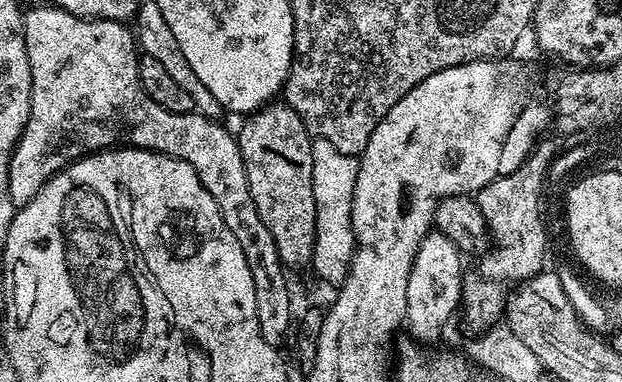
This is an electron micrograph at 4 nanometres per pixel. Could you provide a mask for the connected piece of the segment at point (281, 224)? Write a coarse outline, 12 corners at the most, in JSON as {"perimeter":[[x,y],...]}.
{"perimeter":[[282,101],[237,132],[287,268],[314,257],[312,136]]}

